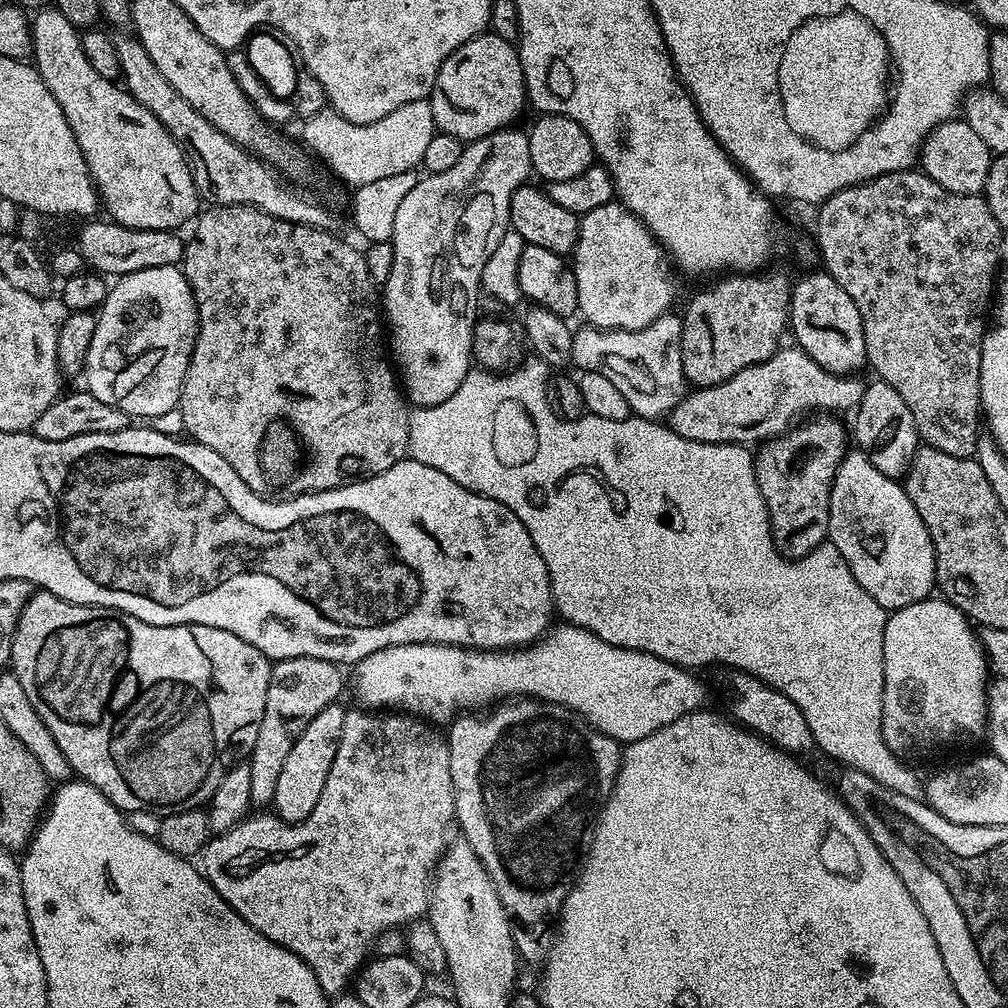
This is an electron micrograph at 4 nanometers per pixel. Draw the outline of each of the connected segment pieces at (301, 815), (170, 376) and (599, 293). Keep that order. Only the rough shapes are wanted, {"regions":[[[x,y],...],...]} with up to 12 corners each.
{"regions":[[[346,708],[314,714],[294,742],[270,804],[288,824],[310,818],[326,786]],[[179,267],[119,277],[82,380],[129,418],[179,405],[200,329]],[[613,202],[579,222],[570,267],[583,323],[642,330],[677,273]]]}

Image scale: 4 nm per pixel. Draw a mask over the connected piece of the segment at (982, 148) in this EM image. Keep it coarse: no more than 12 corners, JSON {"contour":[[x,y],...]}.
{"contour":[[962,118],[924,139],[919,167],[938,186],[983,193],[994,154]]}

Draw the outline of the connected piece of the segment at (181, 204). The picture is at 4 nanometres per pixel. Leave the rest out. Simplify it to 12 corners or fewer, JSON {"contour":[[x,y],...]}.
{"contour":[[55,6],[34,66],[62,106],[103,211],[183,229],[202,208],[179,142],[96,73]]}

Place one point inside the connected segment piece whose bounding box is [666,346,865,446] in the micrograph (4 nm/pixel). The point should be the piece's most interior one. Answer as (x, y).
(765, 400)

